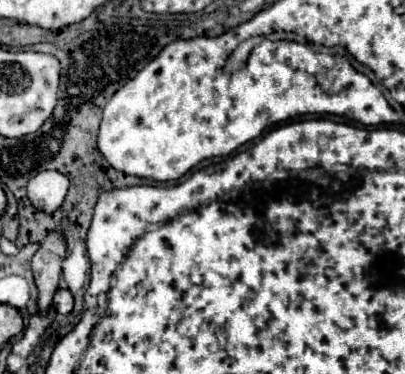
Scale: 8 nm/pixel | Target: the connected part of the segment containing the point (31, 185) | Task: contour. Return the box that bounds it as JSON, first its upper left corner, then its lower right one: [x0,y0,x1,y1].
[28,171,68,213]

